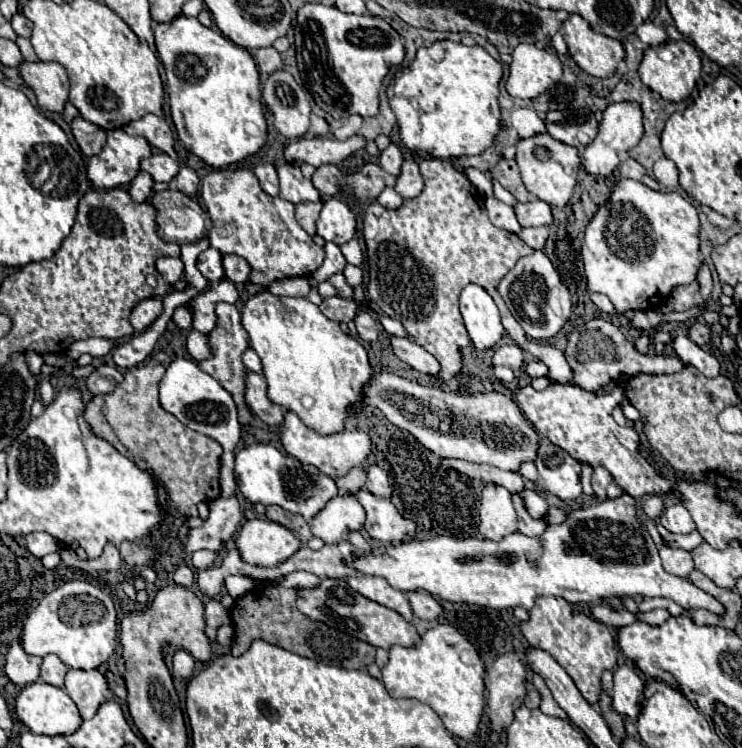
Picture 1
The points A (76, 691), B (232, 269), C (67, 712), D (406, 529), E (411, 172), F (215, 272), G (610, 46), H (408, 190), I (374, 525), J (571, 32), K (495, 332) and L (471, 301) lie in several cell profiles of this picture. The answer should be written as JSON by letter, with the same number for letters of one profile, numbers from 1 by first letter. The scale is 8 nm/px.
{"A":1,"B":2,"C":3,"D":4,"E":5,"F":6,"G":7,"H":5,"I":4,"J":7,"K":8,"L":8}

